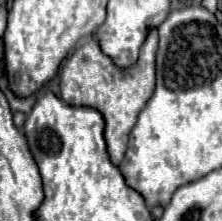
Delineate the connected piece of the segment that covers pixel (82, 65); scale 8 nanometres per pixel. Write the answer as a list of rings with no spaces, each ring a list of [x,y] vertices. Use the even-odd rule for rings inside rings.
[[[157,29],[145,39],[137,65],[129,69],[117,69],[113,61],[103,55],[95,39],[87,39],[79,49],[75,49],[63,63],[61,69],[61,99],[67,105],[85,105],[97,109],[105,119],[105,143],[107,153],[115,165],[121,163],[129,133],[137,121],[139,111],[145,107],[155,91],[155,51],[157,51]]]

